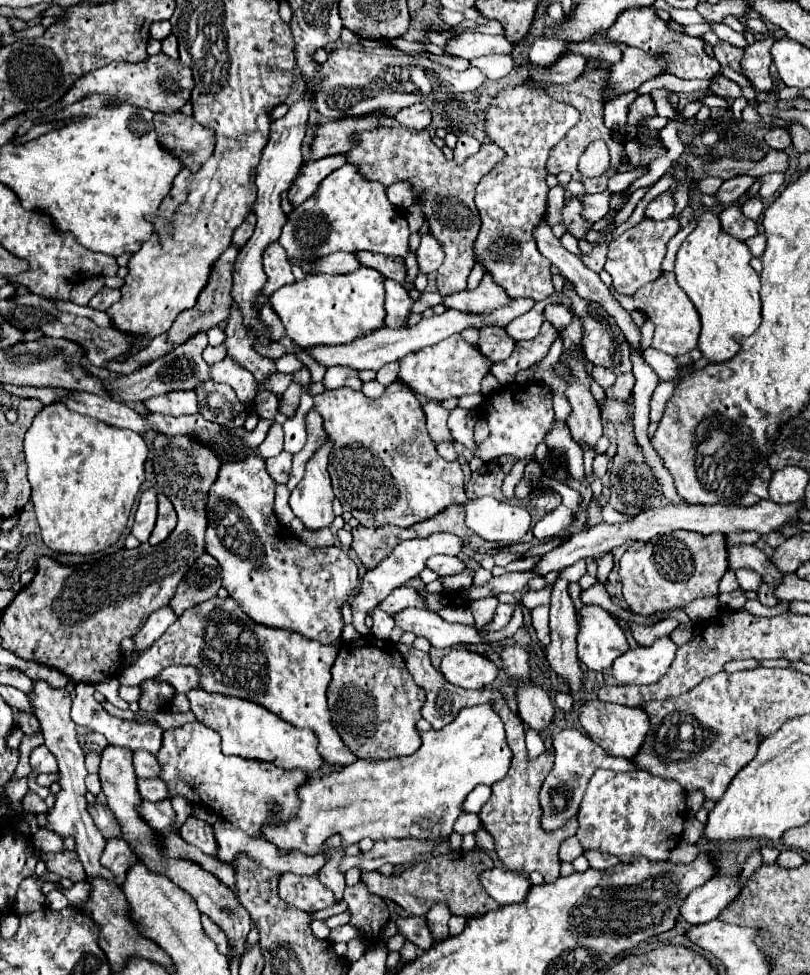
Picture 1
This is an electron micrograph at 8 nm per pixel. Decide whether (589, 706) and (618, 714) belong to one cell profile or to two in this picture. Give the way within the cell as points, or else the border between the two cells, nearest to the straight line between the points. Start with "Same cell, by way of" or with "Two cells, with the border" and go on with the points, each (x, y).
Same cell, by way of (591, 705)

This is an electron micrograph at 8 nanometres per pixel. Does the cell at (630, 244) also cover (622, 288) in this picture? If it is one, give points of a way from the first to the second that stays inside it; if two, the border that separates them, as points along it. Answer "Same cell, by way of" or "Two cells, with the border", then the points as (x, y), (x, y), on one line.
Same cell, by way of (640, 282)

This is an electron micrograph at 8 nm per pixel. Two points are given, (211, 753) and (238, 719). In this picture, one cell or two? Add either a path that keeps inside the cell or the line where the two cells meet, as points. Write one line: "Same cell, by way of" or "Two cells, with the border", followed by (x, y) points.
Two cells, with the border (197, 720), (220, 734), (221, 748), (226, 755), (237, 755), (246, 759), (269, 761), (278, 767), (289, 770), (301, 769)

